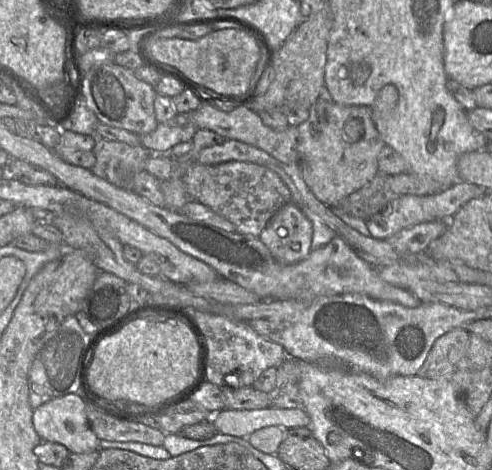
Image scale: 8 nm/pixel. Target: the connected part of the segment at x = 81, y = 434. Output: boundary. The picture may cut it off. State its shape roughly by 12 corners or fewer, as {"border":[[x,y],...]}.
{"border":[[77,393],[33,410],[42,441],[100,451]]}

